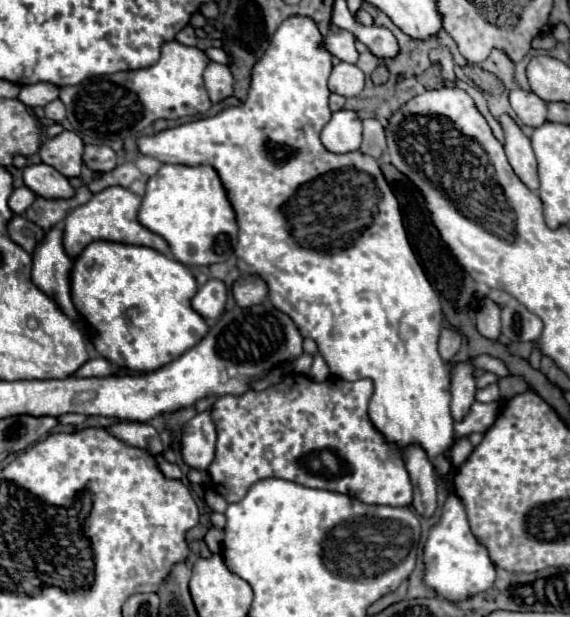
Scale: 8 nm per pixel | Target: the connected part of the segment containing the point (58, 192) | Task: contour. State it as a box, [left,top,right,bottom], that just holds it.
[22,164,74,198]

